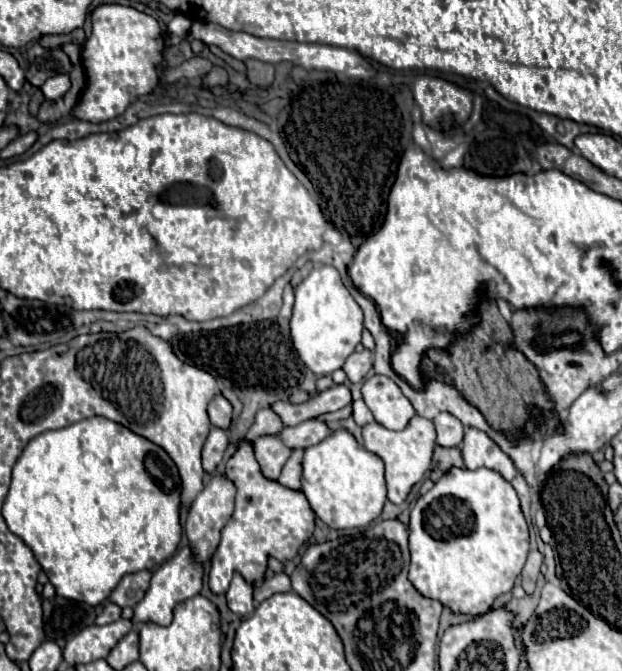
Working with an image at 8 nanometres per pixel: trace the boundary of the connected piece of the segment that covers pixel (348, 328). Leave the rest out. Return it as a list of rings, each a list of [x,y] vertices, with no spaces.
[[[331,265],[315,267],[295,289],[295,305],[291,317],[293,345],[303,363],[317,375],[331,375],[341,369],[345,359],[361,343],[363,311],[343,285],[339,271]]]

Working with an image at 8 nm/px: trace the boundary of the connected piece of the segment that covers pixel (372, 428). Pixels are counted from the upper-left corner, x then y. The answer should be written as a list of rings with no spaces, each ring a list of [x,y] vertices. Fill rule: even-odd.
[[[415,415],[403,431],[389,431],[387,427],[379,425],[377,421],[367,423],[363,427],[363,445],[367,451],[381,457],[381,461],[385,463],[385,481],[387,481],[387,491],[389,491],[387,499],[391,503],[399,505],[405,501],[411,487],[415,483],[419,483],[423,479],[425,471],[429,471],[429,467],[431,467],[431,455],[433,455],[433,447],[435,447],[433,421],[425,419],[421,415]]]

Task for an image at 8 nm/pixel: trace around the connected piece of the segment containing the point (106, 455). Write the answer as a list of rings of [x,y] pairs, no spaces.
[[[95,415],[95,417],[87,417],[79,423],[73,423],[69,427],[45,431],[45,433],[41,433],[35,439],[29,441],[29,445],[23,449],[21,457],[17,459],[17,463],[13,467],[13,481],[11,481],[9,493],[7,493],[5,503],[3,503],[3,519],[9,527],[9,531],[15,533],[19,539],[23,539],[23,543],[33,551],[35,559],[39,561],[39,565],[47,573],[49,581],[55,585],[57,595],[61,595],[65,599],[81,601],[81,603],[87,603],[87,605],[99,605],[101,601],[105,601],[109,597],[109,593],[115,589],[115,585],[119,583],[119,579],[125,573],[137,573],[137,571],[143,571],[143,569],[153,571],[175,553],[175,549],[179,545],[179,539],[181,539],[179,493],[181,493],[181,481],[179,481],[177,467],[171,461],[171,457],[159,445],[147,441],[145,437],[129,431],[127,427],[123,427],[123,425],[119,425],[111,419]]]

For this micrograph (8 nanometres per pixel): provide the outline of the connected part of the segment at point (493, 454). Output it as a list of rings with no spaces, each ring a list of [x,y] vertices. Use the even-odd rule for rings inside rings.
[[[467,427],[461,445],[463,445],[461,453],[467,469],[487,467],[497,471],[505,481],[511,481],[517,475],[517,469],[511,463],[511,459],[503,455],[503,451],[499,451],[499,447],[483,431]]]

